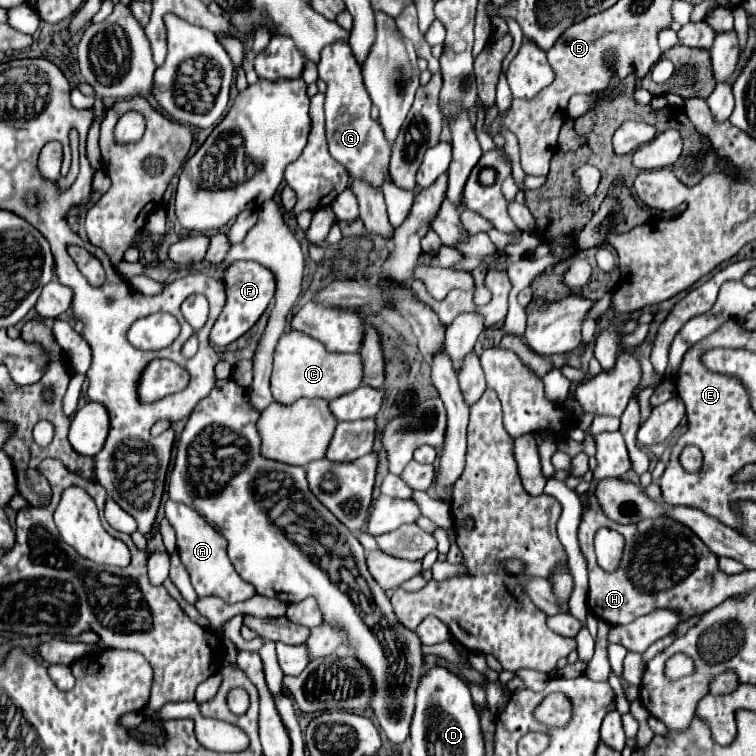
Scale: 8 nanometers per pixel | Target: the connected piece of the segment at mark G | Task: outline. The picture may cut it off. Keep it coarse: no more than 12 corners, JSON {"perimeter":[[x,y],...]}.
{"perimeter":[[348,43],[322,49],[330,155],[382,187],[390,143]]}

